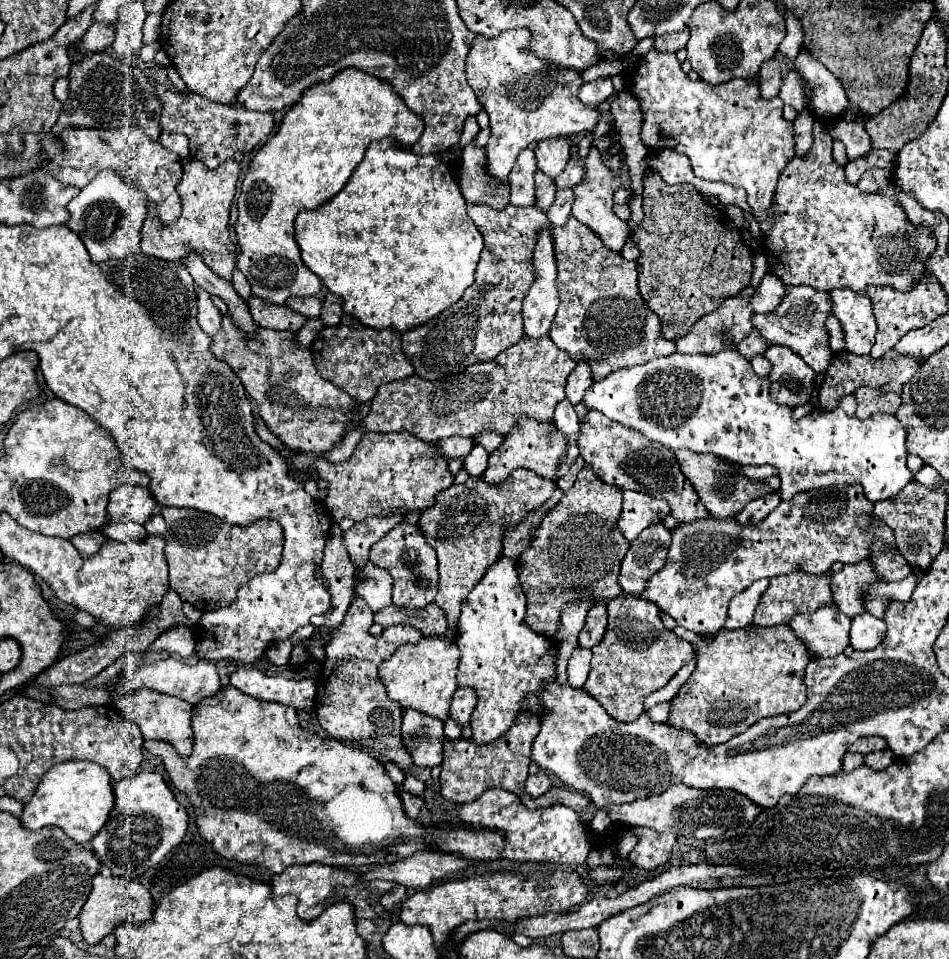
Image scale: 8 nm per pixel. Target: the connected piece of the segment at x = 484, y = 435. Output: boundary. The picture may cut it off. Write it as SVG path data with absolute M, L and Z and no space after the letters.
M480 432L474 440L476 440L476 444L482 444L489 453L492 453L498 448L498 438L504 438L504 436L496 434L496 432Z

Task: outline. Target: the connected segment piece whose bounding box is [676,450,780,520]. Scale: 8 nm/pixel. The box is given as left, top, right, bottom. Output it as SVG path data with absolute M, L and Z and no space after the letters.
M678 450L676 456L678 456L678 462L680 462L680 468L682 468L684 476L692 482L692 486L698 492L702 504L706 506L710 516L714 516L716 520L720 520L720 518L734 518L748 502L752 502L752 500L756 500L756 498L760 498L764 494L780 490L778 476L766 478L762 482L748 480L738 470L734 470L728 464L724 464L714 454L694 454L694 452L686 452L686 450Z

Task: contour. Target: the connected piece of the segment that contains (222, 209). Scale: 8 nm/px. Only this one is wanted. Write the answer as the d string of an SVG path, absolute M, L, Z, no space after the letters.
M186 158L182 164L182 170L184 174L176 186L182 198L182 214L174 224L164 226L158 222L158 216L150 212L140 232L142 253L172 260L172 262L180 262L186 256L186 252L196 252L208 264L208 268L212 268L212 272L216 272L218 276L226 280L232 280L232 272L236 268L236 246L230 240L228 214L230 214L232 198L236 194L236 180L240 174L240 164L234 158L230 158L224 164L220 164L216 170L210 170L198 160Z

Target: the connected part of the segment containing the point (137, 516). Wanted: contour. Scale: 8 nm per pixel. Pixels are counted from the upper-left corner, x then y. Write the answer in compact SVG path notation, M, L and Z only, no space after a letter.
M120 486L110 494L108 516L116 522L144 524L156 510L156 502L148 488L142 486Z

